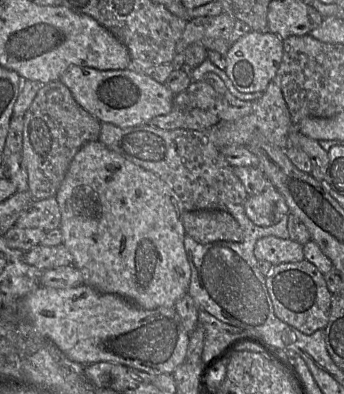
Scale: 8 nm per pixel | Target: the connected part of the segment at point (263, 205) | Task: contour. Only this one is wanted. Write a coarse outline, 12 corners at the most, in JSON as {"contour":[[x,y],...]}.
{"contour":[[271,183],[248,196],[246,216],[262,227],[289,214],[284,198]]}

